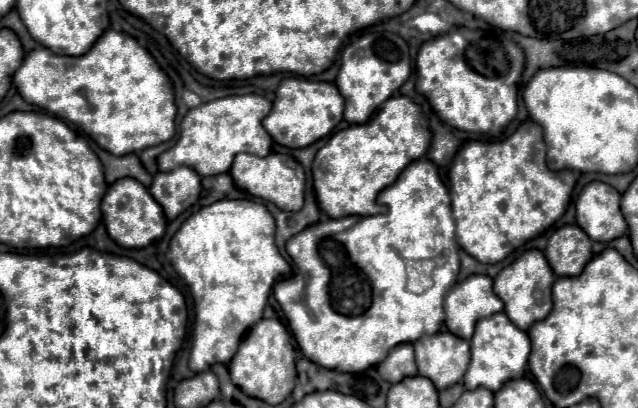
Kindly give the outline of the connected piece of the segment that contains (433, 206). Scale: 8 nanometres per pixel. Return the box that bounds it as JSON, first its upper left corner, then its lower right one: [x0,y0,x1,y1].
[274,160,464,374]

